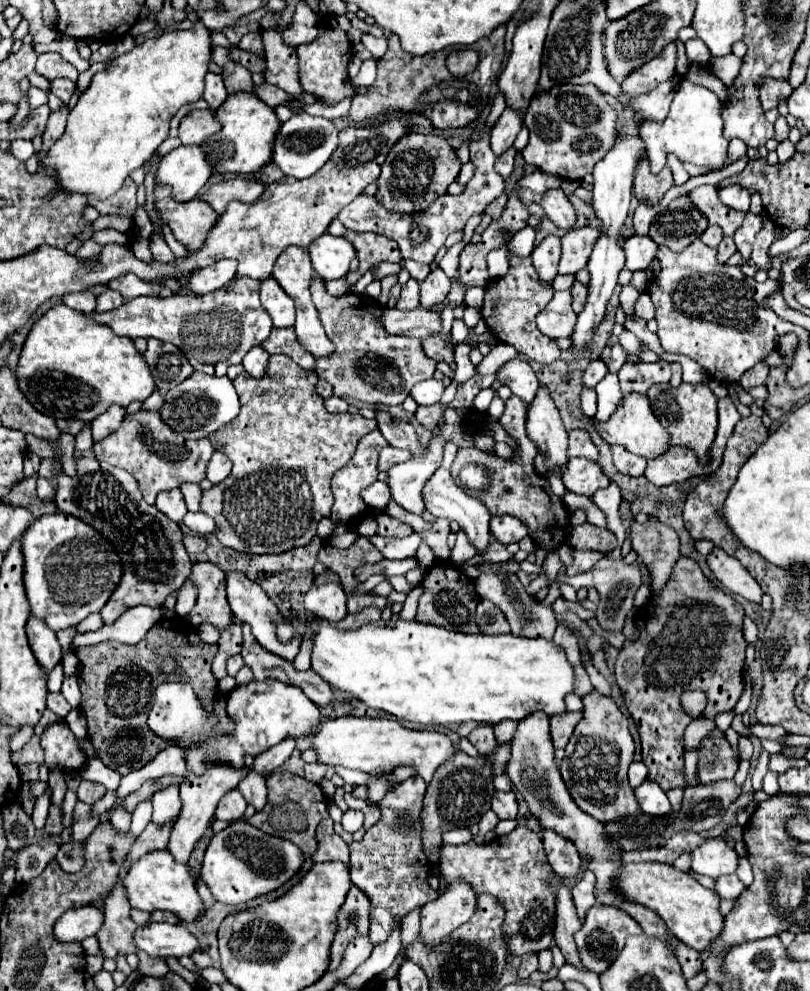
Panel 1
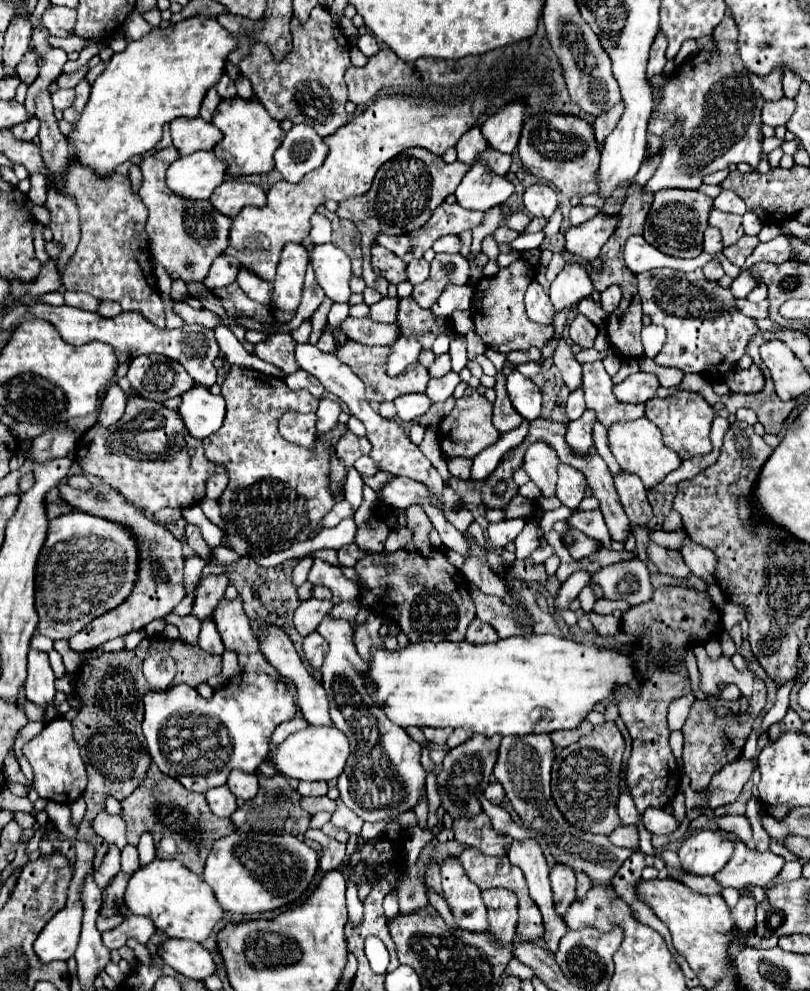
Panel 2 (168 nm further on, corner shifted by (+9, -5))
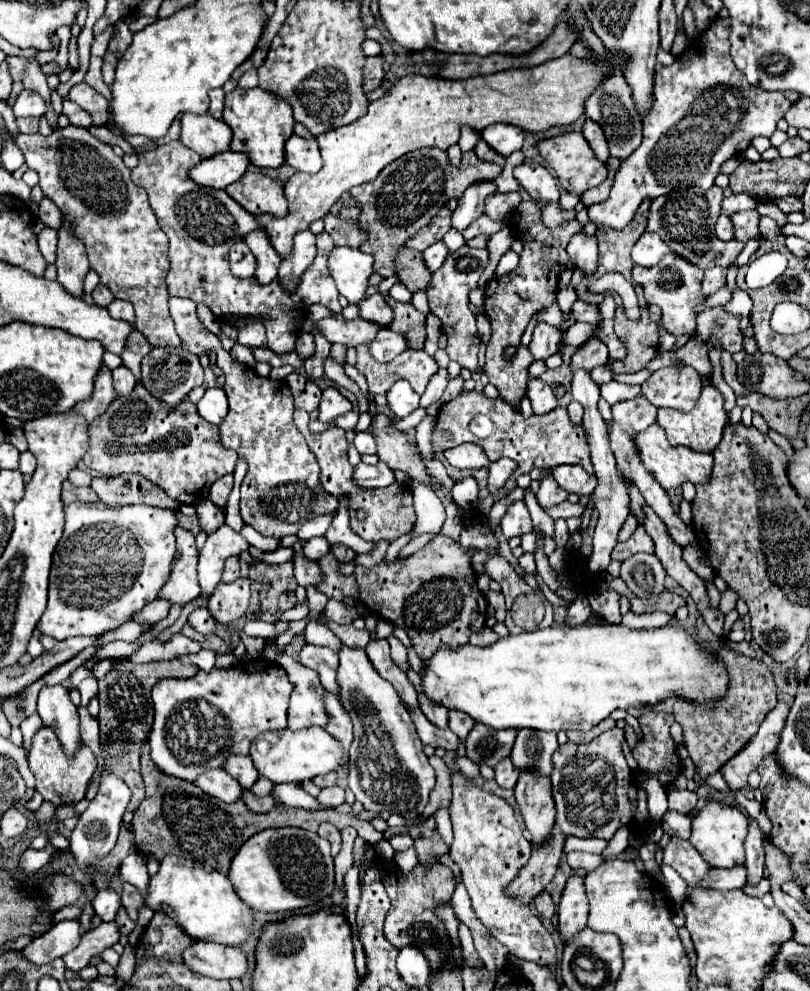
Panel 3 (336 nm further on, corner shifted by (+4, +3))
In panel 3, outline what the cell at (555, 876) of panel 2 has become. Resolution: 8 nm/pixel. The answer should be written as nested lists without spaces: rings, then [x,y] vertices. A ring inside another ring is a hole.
[[[571,876],[561,902],[559,902],[559,910],[557,910],[557,932],[561,934],[563,942],[571,940],[577,932],[581,932],[587,924],[587,914],[589,914],[589,904],[585,898],[585,888],[583,888],[583,880],[577,876]]]

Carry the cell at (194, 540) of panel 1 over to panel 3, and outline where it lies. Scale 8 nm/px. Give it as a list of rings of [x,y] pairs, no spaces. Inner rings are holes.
[[[201,500],[201,504],[197,504],[195,510],[197,510],[199,522],[201,522],[201,530],[205,530],[207,534],[217,530],[225,522],[225,512],[221,508],[217,508],[211,500]]]

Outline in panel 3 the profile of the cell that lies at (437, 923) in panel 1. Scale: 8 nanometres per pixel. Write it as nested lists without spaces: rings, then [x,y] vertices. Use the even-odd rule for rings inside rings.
[[[453,764],[447,766],[453,790],[447,810],[455,834],[449,854],[461,866],[463,884],[469,890],[479,920],[517,958],[535,960],[537,964],[555,970],[557,958],[553,936],[541,924],[541,918],[537,916],[537,912],[533,912],[529,904],[523,904],[505,892],[507,884],[511,884],[517,878],[517,872],[527,864],[533,846],[521,834],[519,822],[505,800],[481,790],[481,786],[467,780]]]

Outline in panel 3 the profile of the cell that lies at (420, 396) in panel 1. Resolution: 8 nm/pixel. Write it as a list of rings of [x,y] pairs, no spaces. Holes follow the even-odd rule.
[[[407,380],[395,382],[385,396],[387,396],[387,406],[391,408],[391,412],[397,418],[405,418],[415,408],[419,408],[419,394],[413,392],[413,388],[409,386]]]

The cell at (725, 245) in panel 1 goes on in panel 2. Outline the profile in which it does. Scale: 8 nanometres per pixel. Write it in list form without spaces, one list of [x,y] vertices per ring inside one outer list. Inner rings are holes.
[[[710,260],[702,270],[704,270],[704,276],[706,276],[708,280],[720,280],[720,278],[724,276],[722,264],[720,264],[718,260]]]

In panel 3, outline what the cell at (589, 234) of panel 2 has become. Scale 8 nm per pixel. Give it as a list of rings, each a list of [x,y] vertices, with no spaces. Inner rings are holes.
[[[717,18],[693,40],[691,48],[675,58],[671,66],[655,64],[653,106],[651,112],[643,116],[643,144],[625,160],[625,164],[619,166],[609,198],[589,206],[589,218],[597,226],[621,230],[633,220],[639,204],[645,198],[655,200],[681,186],[699,186],[709,190],[723,162],[727,162],[731,156],[739,156],[755,136],[769,138],[777,130],[777,120],[785,116],[787,108],[791,108],[791,102],[781,92],[765,92],[761,88],[753,88],[745,80],[729,56],[729,28],[729,18]]]

